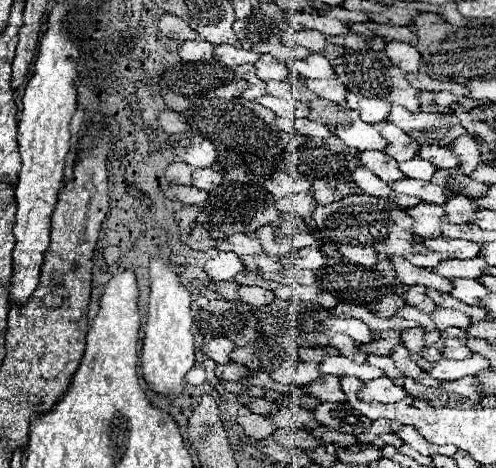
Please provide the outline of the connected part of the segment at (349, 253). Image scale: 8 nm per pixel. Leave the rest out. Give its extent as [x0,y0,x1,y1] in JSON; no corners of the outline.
[340,245,378,266]

